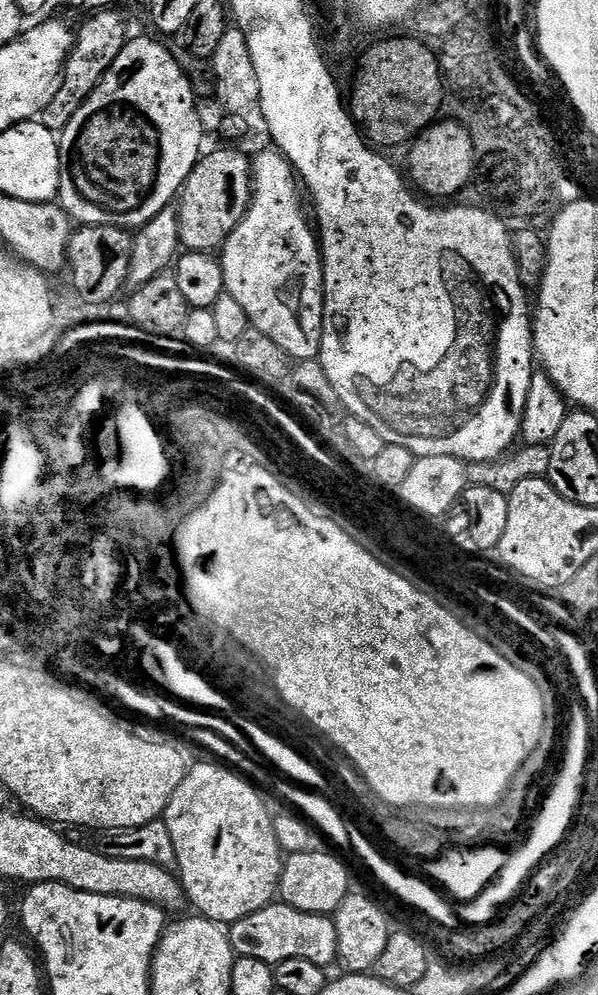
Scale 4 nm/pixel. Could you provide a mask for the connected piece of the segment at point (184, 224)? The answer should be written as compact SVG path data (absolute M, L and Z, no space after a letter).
M220 146L217 152L201 155L194 170L178 197L178 215L180 218L180 243L189 252L215 253L223 249L229 234L242 222L252 202L252 166L249 157L244 157L236 146Z

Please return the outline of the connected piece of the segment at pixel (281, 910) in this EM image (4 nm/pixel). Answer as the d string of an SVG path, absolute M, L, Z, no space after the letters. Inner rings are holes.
M283 902L267 904L262 910L234 922L227 929L232 950L237 956L258 958L273 966L286 962L286 958L306 958L314 966L327 969L337 963L338 936L335 919L331 915L319 916L303 912Z

